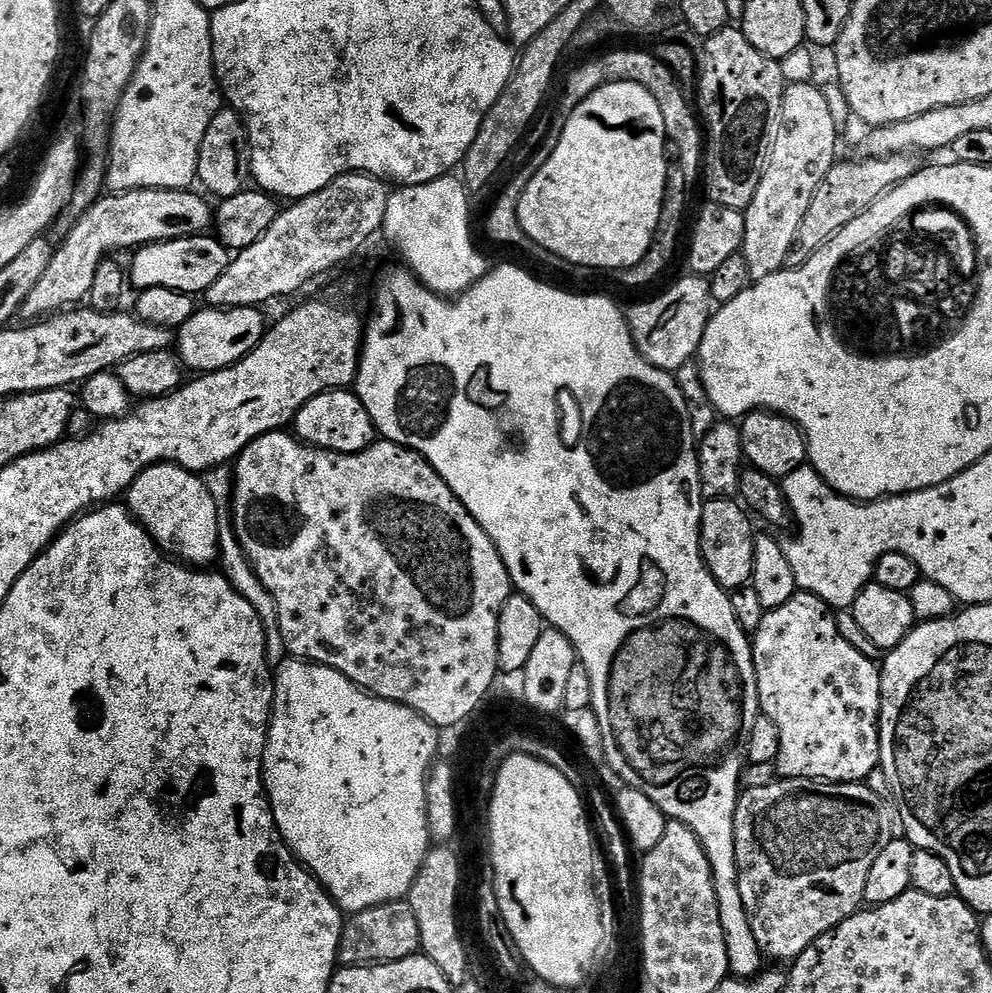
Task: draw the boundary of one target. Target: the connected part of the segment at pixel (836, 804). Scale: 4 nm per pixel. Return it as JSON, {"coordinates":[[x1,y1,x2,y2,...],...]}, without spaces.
{"coordinates":[[777,778,768,786,741,791,740,801,736,804,736,813,734,814,734,854,738,862,738,890,742,890,742,902,746,906,746,914,752,923,754,938,758,938,758,946,765,957,773,956,776,960,791,962,802,954,802,950,806,950,806,946,813,944,819,936,826,934,832,928,837,928,847,916,861,911,870,866,874,866,878,854,882,854,882,850,886,850,886,846,893,839,891,824,894,821,894,812,890,804,890,809,888,809,887,803,889,804,889,801,885,797,876,794,864,782,842,784,827,780]]}

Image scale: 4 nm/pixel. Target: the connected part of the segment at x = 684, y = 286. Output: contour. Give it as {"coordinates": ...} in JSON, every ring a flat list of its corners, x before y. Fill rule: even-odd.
{"coordinates":[[695,274,687,275,673,288,666,289,661,296,656,296,645,304,636,304,626,312,632,341,640,355,647,358,654,367,669,374,676,374,699,353,702,334,714,311,708,280]]}

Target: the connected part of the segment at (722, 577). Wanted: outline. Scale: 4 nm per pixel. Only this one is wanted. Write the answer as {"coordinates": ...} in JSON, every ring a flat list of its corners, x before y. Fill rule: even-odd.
{"coordinates":[[735,499,704,501,700,523,700,549,710,574,725,590,743,588,752,579,756,536,752,532,751,519,753,517]]}

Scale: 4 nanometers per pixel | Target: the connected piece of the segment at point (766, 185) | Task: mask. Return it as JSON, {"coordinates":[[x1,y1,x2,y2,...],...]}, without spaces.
{"coordinates":[[815,83,788,84,784,89,780,118,782,122,775,125,770,136,768,157,758,190,744,212,746,234,742,255,746,258,753,281,762,280,784,268,786,254,790,254,790,246,794,243,794,234,798,234,798,226,802,226,802,218,806,218,806,210,810,210,812,195,838,160,838,129,823,87]]}

